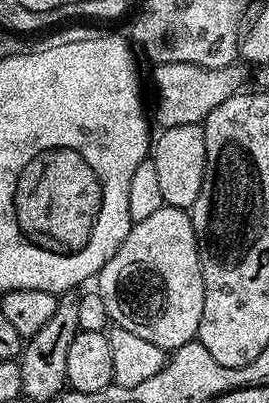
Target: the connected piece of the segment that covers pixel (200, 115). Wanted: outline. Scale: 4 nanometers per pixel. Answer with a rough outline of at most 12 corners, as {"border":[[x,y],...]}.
{"border":[[241,63],[152,67],[161,129],[201,125],[246,88]]}

